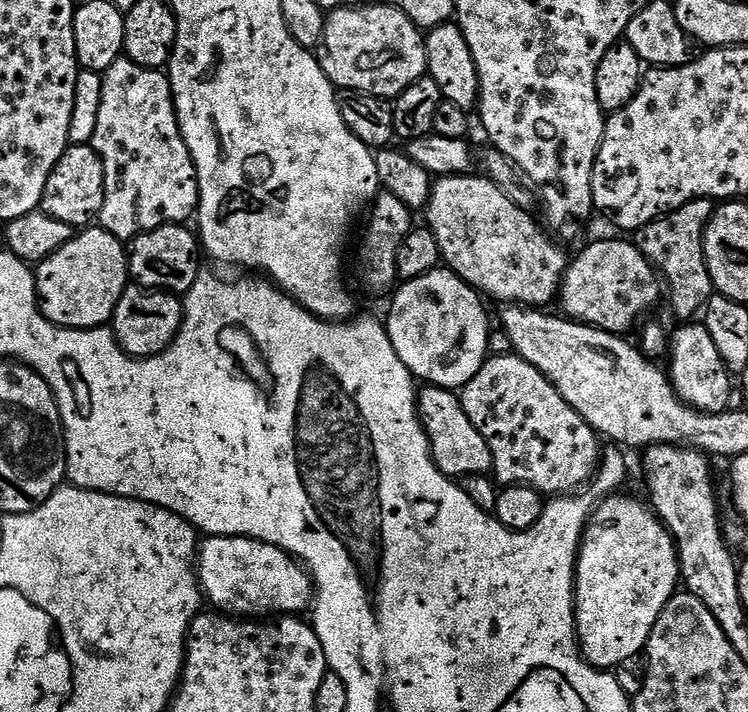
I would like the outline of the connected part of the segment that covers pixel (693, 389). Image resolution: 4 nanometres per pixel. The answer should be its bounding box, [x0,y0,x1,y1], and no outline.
[670,322,732,412]

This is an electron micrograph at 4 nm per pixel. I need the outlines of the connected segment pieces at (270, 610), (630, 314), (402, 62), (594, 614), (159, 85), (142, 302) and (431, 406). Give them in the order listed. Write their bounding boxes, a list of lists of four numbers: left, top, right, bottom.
[[198,536,314,618],[558,239,662,334],[318,2,428,98],[576,494,681,670],[90,58,200,242],[110,286,184,358],[416,386,492,478]]

